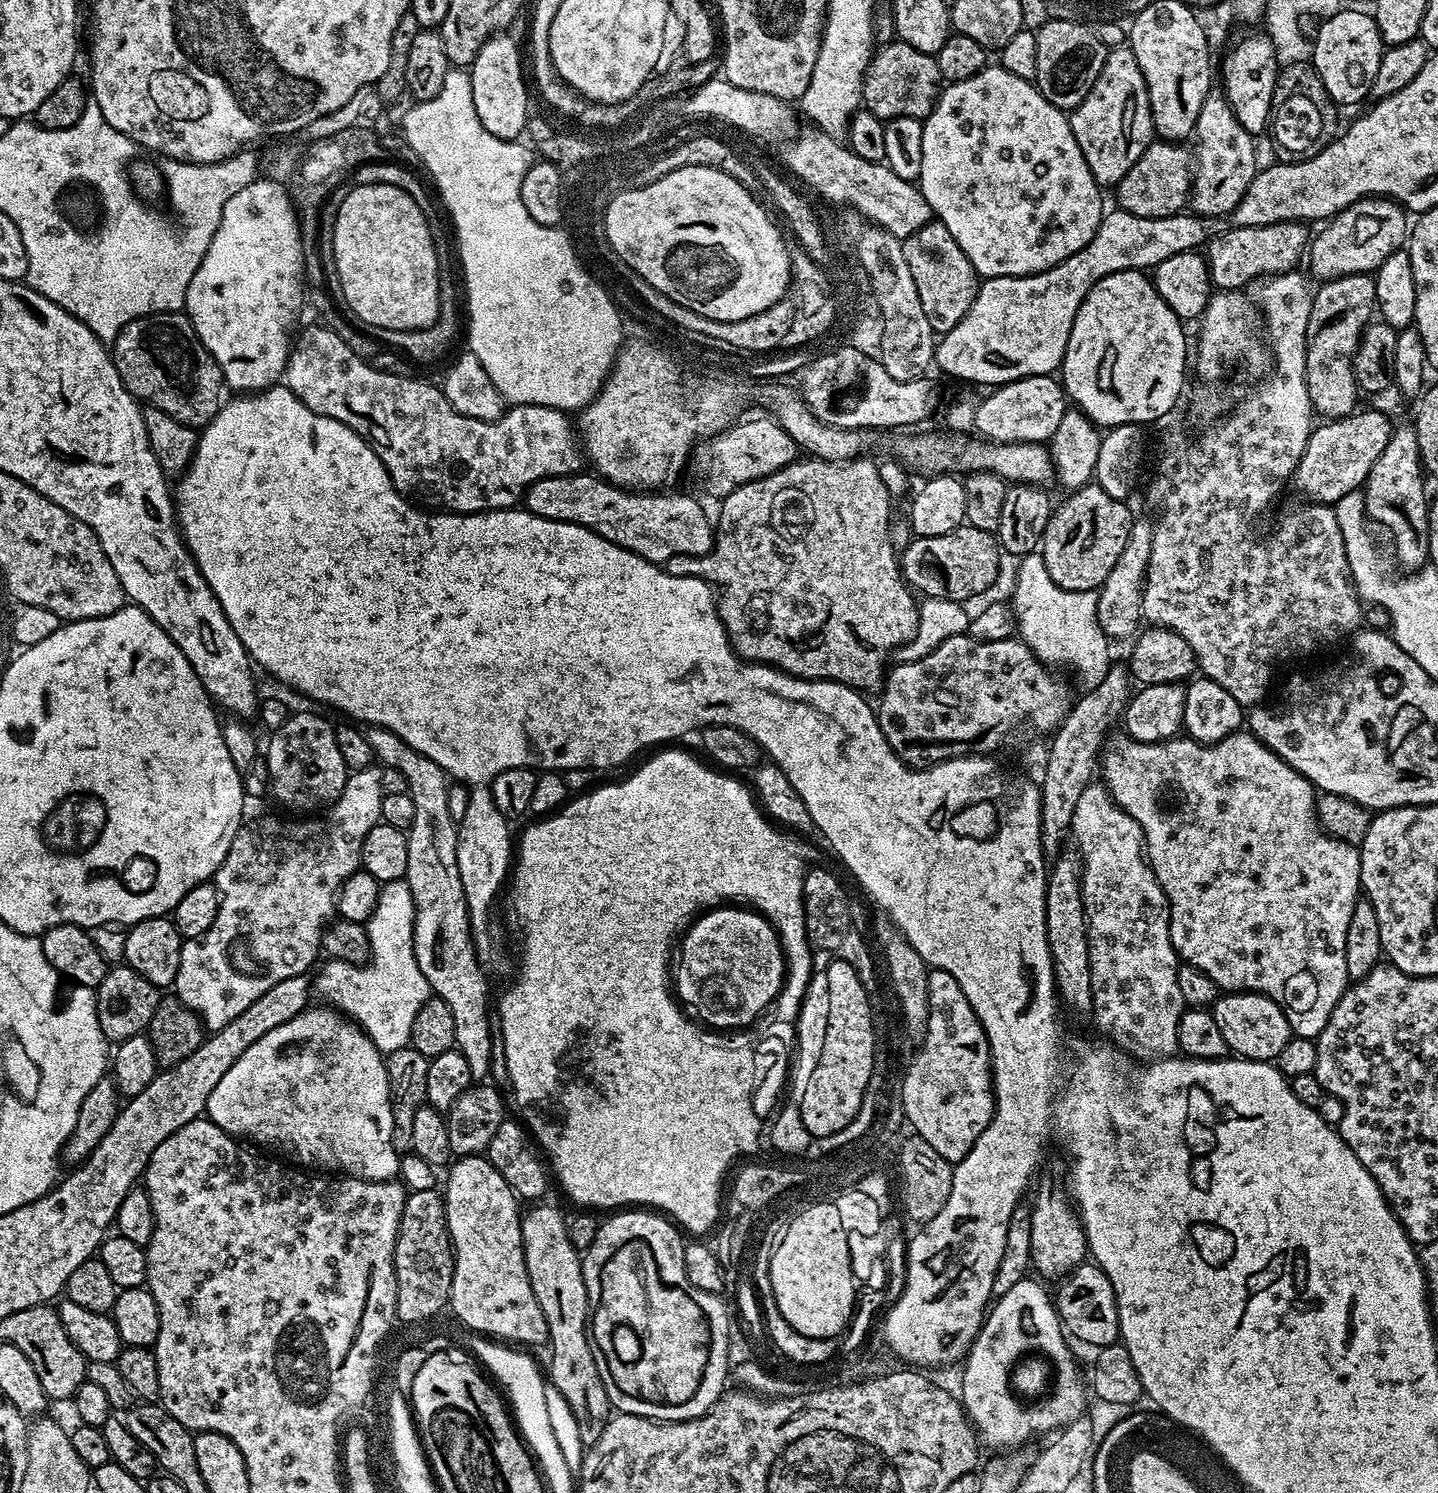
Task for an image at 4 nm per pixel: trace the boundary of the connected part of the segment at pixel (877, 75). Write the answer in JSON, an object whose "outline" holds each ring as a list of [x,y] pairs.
{"outline":[[[899,38],[880,47],[875,49],[864,73],[863,107],[885,122],[894,118],[923,121],[924,117],[931,114],[932,105],[936,103],[936,98],[942,91],[942,77],[935,55],[914,50],[914,46]]]}

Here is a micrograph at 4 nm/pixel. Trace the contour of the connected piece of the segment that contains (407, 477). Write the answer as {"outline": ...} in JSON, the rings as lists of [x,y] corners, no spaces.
{"outline":[[[325,326],[319,328],[308,328],[304,333],[295,337],[292,351],[288,354],[288,367],[286,369],[286,386],[293,394],[310,410],[322,414],[326,418],[334,418],[350,430],[354,430],[373,450],[378,454],[378,458],[386,466],[386,470],[392,479],[392,485],[397,492],[405,498],[411,498],[417,505],[427,506],[432,510],[443,510],[445,512],[455,512],[463,514],[465,512],[494,512],[497,508],[516,508],[523,501],[524,493],[528,491],[530,485],[538,482],[547,476],[571,476],[579,473],[580,460],[582,464],[582,445],[578,439],[577,429],[567,420],[565,413],[558,408],[547,408],[537,404],[517,404],[509,407],[504,415],[496,420],[479,420],[478,418],[466,418],[450,406],[450,402],[444,397],[443,391],[432,384],[427,384],[424,380],[416,380],[412,376],[395,376],[394,374],[380,373],[371,367],[369,361],[350,350],[349,346],[338,336]]]}

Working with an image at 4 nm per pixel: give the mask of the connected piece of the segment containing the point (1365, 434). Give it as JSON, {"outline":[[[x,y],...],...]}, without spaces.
{"outline":[[[1357,410],[1351,416],[1343,416],[1340,420],[1320,423],[1313,427],[1312,433],[1308,436],[1306,450],[1298,462],[1291,483],[1293,489],[1296,488],[1306,496],[1305,499],[1330,506],[1340,501],[1346,494],[1357,491],[1367,480],[1374,462],[1378,462],[1378,454],[1382,454],[1382,450],[1386,450],[1386,442],[1392,437],[1394,424],[1387,415],[1373,410],[1366,410],[1366,412]]]}

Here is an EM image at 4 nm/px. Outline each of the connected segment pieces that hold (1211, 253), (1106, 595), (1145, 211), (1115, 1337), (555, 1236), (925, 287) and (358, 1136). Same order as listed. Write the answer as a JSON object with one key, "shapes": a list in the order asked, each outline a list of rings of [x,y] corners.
{"shapes":[[[[1287,220],[1270,226],[1254,226],[1253,228],[1229,227],[1228,231],[1213,236],[1206,245],[1208,271],[1212,274],[1212,283],[1220,290],[1240,290],[1251,285],[1257,278],[1278,276],[1282,272],[1291,272],[1297,267],[1300,255],[1305,255],[1310,244],[1309,225],[1299,220]]],[[[1133,519],[1130,534],[1126,538],[1126,547],[1122,550],[1118,562],[1114,562],[1114,570],[1110,570],[1110,574],[1106,574],[1104,583],[1098,589],[1097,621],[1109,638],[1128,635],[1131,637],[1141,627],[1144,606],[1144,577],[1148,575],[1150,546],[1154,546],[1153,521],[1151,519]]],[[[1153,142],[1130,166],[1125,176],[1114,185],[1119,211],[1129,212],[1138,218],[1166,218],[1177,215],[1189,203],[1192,191],[1194,156],[1180,142]]],[[[1085,1262],[1073,1268],[1064,1282],[1060,1293],[1055,1293],[1054,1303],[1065,1329],[1071,1335],[1073,1332],[1082,1343],[1093,1344],[1096,1350],[1117,1343],[1120,1340],[1120,1311],[1116,1305],[1116,1291],[1112,1289],[1104,1269],[1095,1263]]],[[[543,1204],[529,1207],[532,1209],[523,1213],[520,1225],[530,1286],[546,1318],[547,1343],[552,1344],[552,1361],[548,1368],[546,1364],[546,1376],[566,1398],[570,1410],[574,1410],[578,1430],[584,1435],[585,1441],[591,1442],[602,1434],[613,1406],[608,1401],[606,1386],[602,1386],[594,1354],[588,1345],[590,1305],[581,1253],[572,1245],[569,1221],[564,1221],[564,1216],[558,1209]]],[[[933,222],[922,226],[914,234],[903,237],[902,241],[906,265],[910,268],[919,301],[930,320],[930,326],[936,334],[950,331],[958,326],[958,322],[962,322],[966,310],[970,310],[976,291],[980,289],[981,277],[977,276],[970,258],[962,254],[962,246],[954,242],[950,230],[946,230],[942,223]]],[[[320,1006],[324,1008],[309,1007],[302,1010],[290,1022],[282,1022],[282,1026],[274,1026],[270,1034],[262,1034],[226,1074],[222,1074],[222,1082],[214,1086],[214,1094],[210,1094],[208,1107],[206,1109],[207,1119],[215,1122],[219,1128],[227,1132],[233,1138],[249,1136],[253,1145],[261,1144],[264,1148],[273,1148],[281,1157],[289,1156],[297,1165],[308,1170],[327,1170],[332,1174],[343,1174],[346,1176],[357,1176],[360,1180],[391,1180],[400,1168],[401,1153],[396,1151],[392,1135],[394,1134],[394,1114],[392,1113],[392,1099],[390,1098],[390,1086],[388,1085],[388,1065],[385,1057],[374,1046],[372,1039],[360,1029],[360,1025],[349,1020],[331,1006]]]]}

